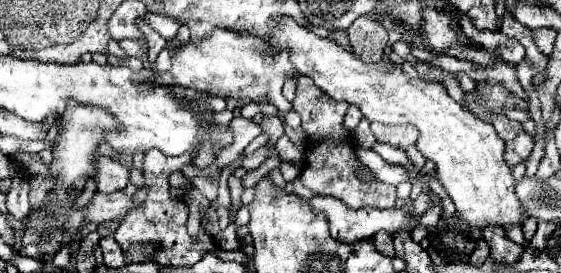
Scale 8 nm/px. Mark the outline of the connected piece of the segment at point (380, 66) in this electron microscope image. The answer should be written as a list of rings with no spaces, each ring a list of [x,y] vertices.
[[[287,17],[271,23],[271,33],[271,39],[267,39],[271,47],[269,51],[287,49],[295,69],[301,75],[311,77],[331,99],[357,105],[369,121],[391,125],[409,123],[419,129],[417,149],[425,159],[431,159],[437,165],[437,177],[455,203],[455,215],[467,225],[473,225],[469,231],[471,239],[483,239],[483,229],[487,225],[519,223],[521,205],[513,193],[513,167],[503,159],[505,143],[499,139],[491,123],[475,119],[449,97],[441,83],[423,81],[419,77],[411,79],[401,65],[389,65],[383,59],[375,65],[363,63],[345,47],[317,37],[313,31],[307,31]]]

